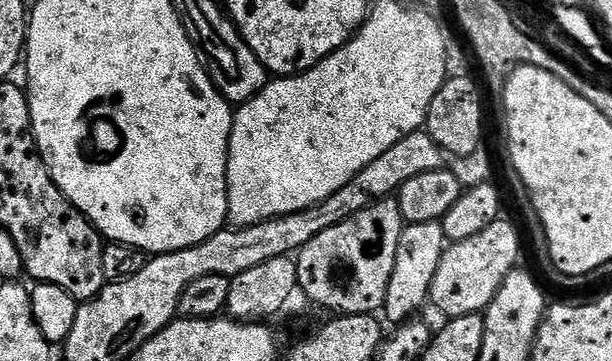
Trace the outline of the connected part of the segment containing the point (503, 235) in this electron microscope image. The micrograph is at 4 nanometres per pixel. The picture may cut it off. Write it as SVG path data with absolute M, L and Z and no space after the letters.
M506 219L489 223L489 227L485 227L485 231L480 231L478 235L473 235L470 239L452 241L443 250L441 263L437 263L437 275L433 275L430 304L432 306L435 304L444 313L444 318L447 319L483 313L489 307L491 300L497 295L501 283L505 283L507 276L519 264L519 233L515 230L514 223L506 221Z

